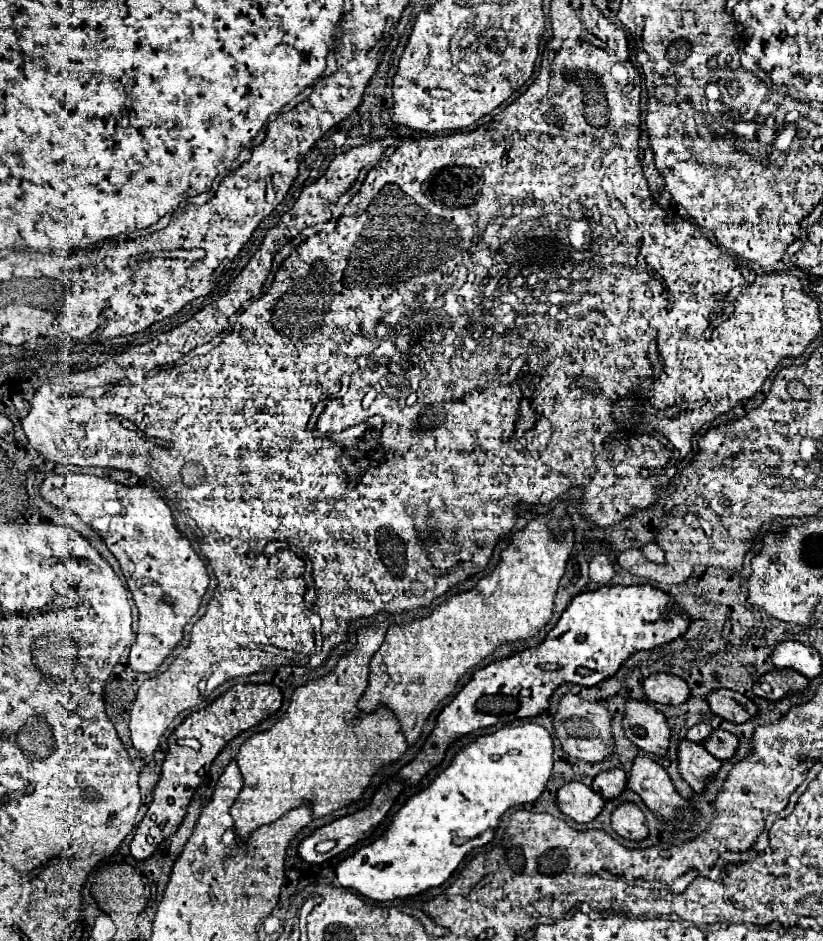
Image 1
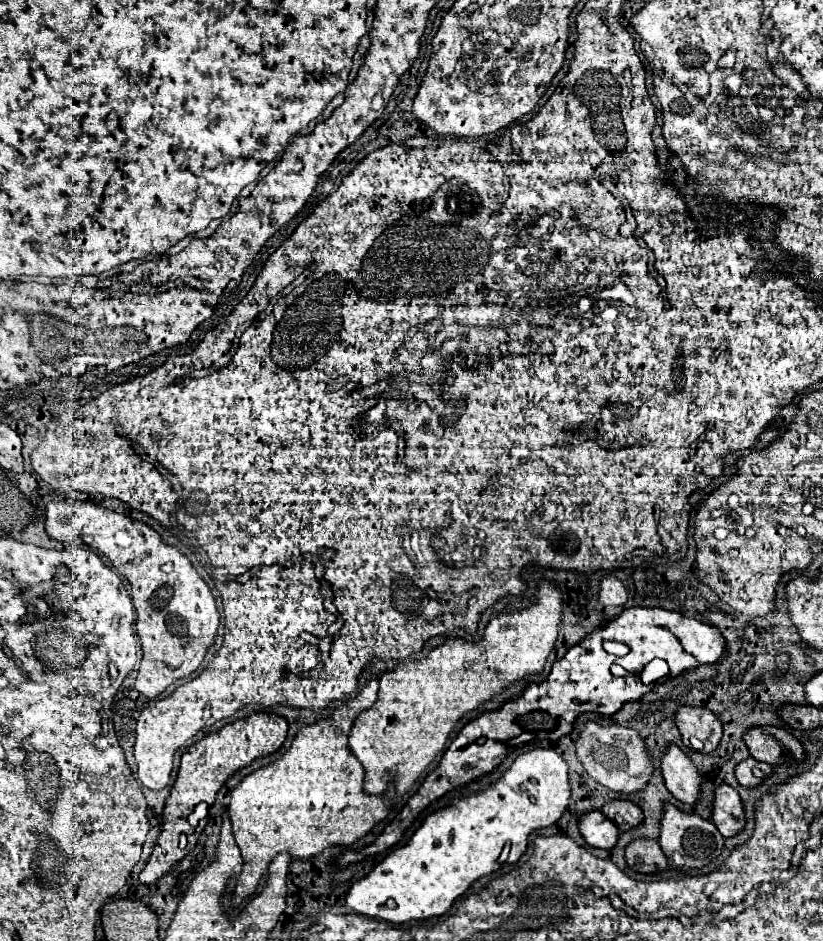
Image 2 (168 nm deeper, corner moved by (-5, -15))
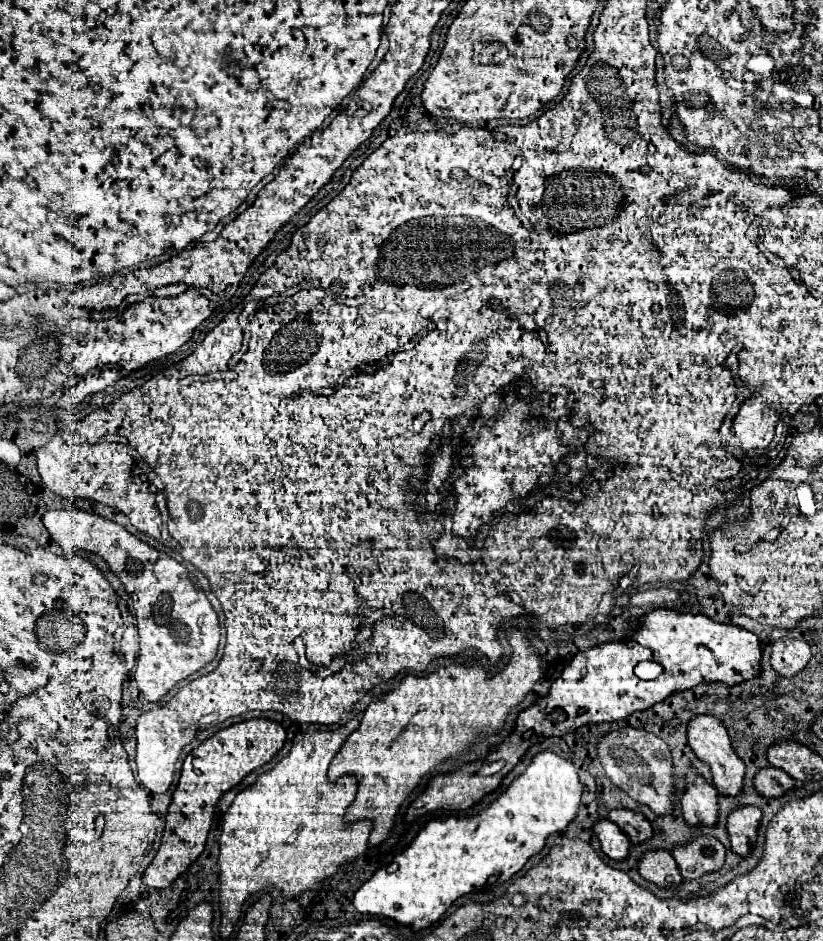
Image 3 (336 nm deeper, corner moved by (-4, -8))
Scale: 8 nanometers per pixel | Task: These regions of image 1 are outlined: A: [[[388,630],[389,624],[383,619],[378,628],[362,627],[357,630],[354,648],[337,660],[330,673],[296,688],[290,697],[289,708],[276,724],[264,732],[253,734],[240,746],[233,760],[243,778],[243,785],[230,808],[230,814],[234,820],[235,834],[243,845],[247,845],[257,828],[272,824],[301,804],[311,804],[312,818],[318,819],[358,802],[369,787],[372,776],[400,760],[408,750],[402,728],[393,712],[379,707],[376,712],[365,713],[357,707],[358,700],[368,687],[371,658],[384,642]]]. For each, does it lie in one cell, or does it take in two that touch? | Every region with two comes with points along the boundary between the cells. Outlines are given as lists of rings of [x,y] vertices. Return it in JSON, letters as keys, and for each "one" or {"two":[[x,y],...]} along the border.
{"A":"one"}

